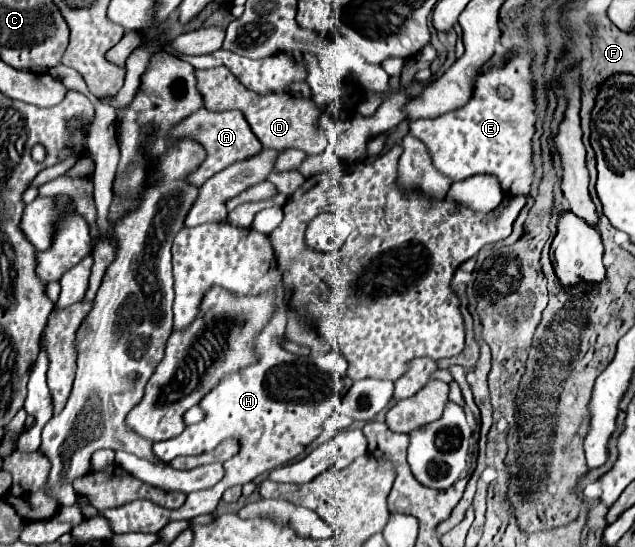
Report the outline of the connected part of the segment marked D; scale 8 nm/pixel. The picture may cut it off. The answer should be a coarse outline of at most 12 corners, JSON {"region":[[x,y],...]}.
{"region":[[196,70],[206,110],[240,110],[264,148],[320,154],[320,108]]}

